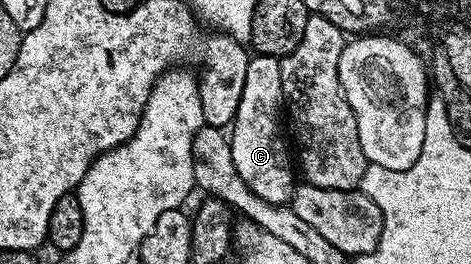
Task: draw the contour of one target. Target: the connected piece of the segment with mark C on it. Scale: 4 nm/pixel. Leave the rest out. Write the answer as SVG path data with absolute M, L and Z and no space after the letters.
M253 53L249 57L246 88L242 88L242 100L238 104L236 119L230 127L234 168L238 168L242 180L246 180L255 194L275 206L291 203L292 193L298 185L293 155L292 158L288 155L288 146L280 135L280 114L282 118L284 102L280 64L281 59L274 56Z

